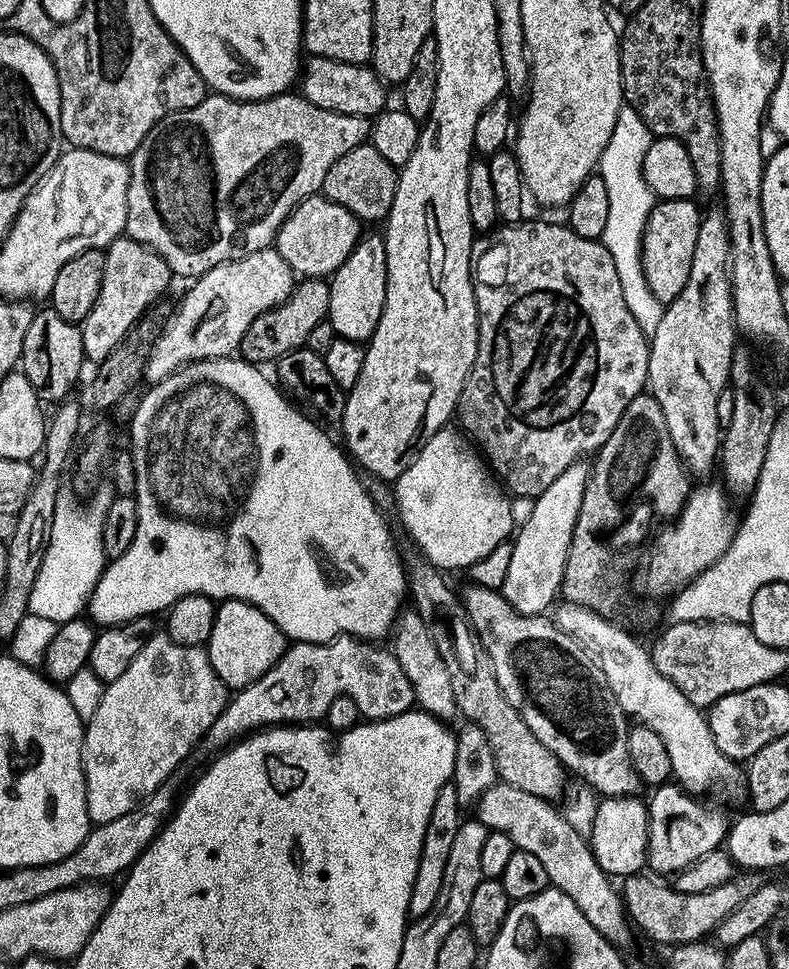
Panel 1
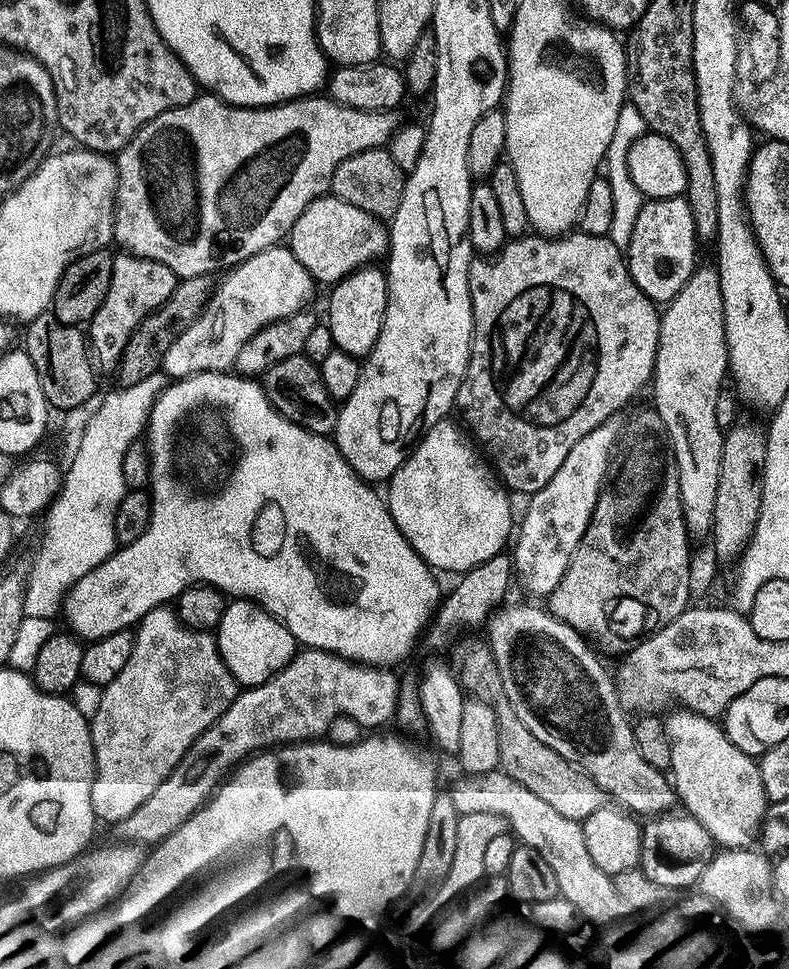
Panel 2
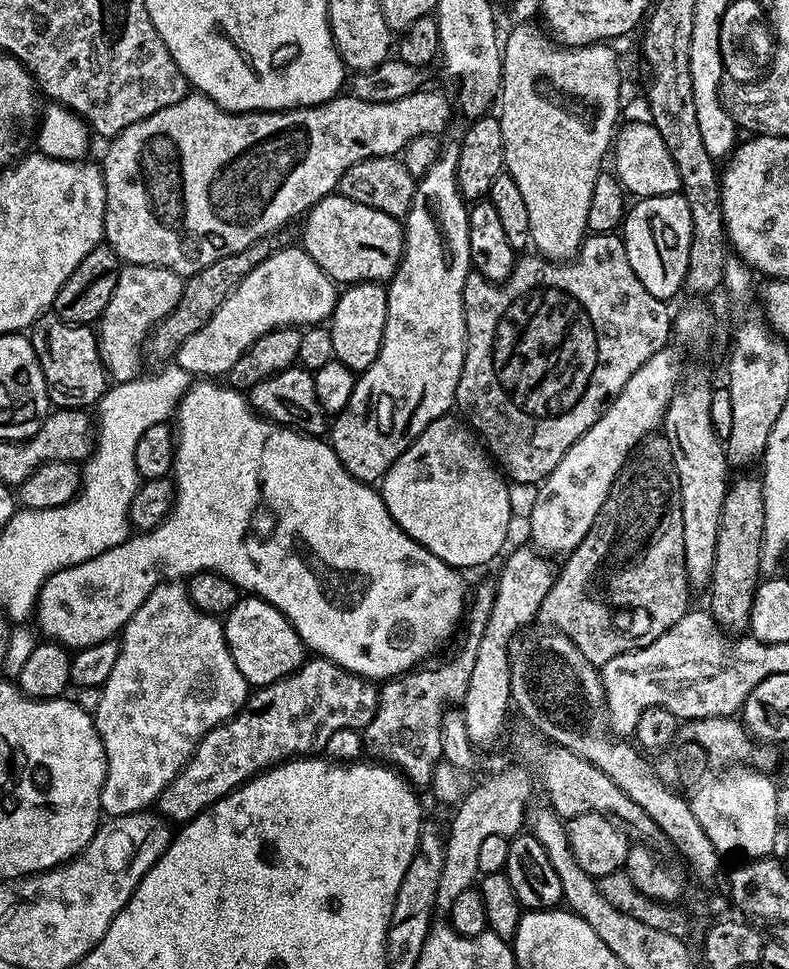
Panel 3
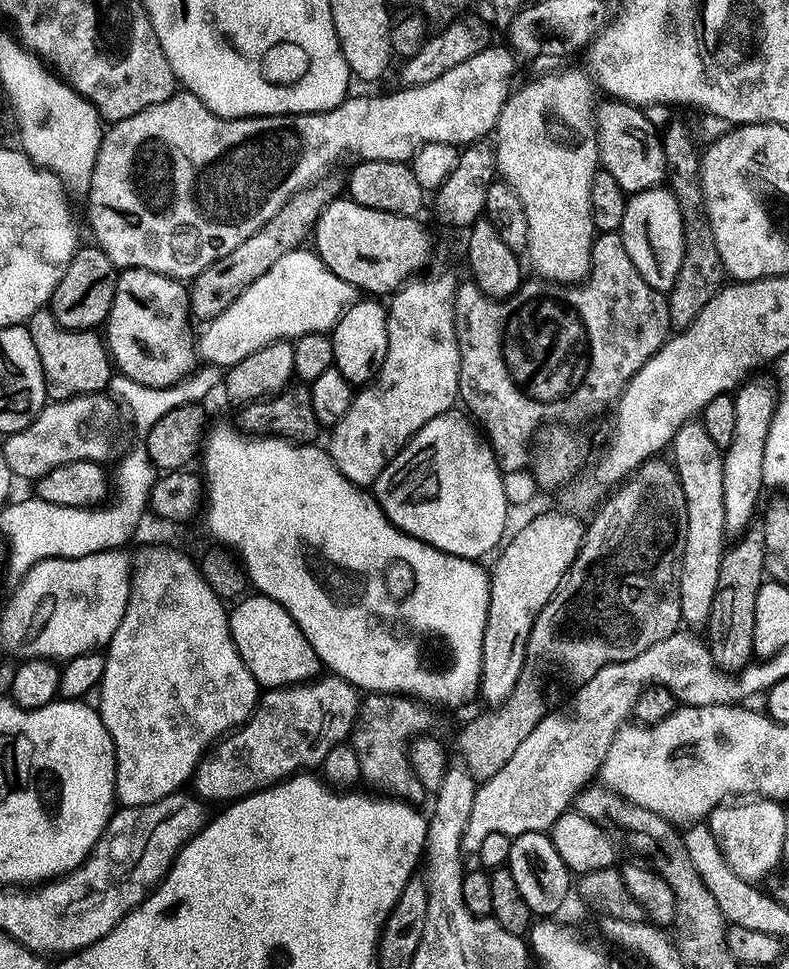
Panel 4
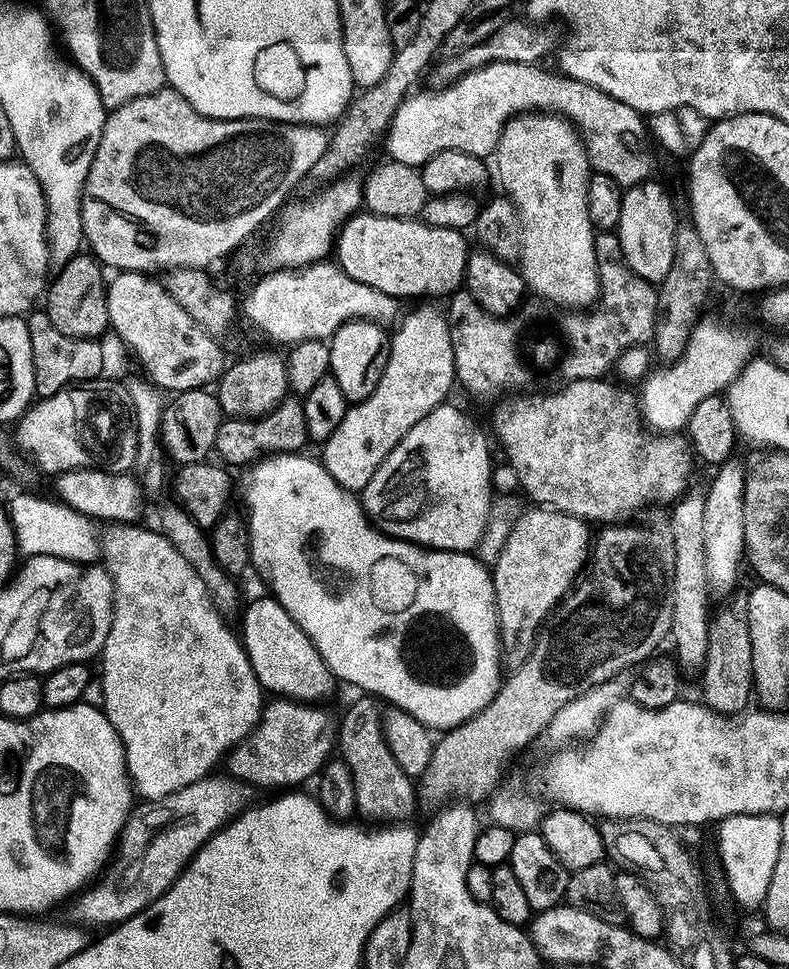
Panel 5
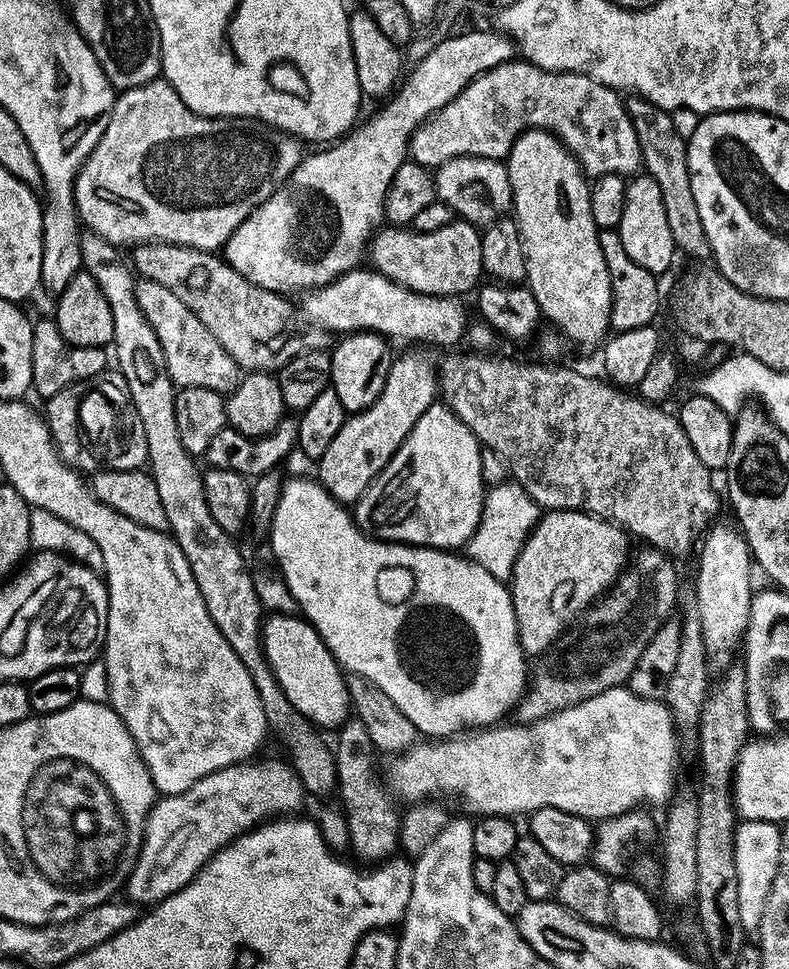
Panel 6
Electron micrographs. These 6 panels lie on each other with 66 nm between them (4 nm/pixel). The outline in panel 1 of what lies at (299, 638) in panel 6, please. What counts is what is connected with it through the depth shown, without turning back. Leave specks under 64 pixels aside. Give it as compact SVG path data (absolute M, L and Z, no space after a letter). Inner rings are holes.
M226 600L216 609L206 651L210 666L214 666L214 674L218 674L230 690L239 690L262 678L262 674L266 674L266 670L282 658L289 643L282 629L255 604L247 604L244 600Z

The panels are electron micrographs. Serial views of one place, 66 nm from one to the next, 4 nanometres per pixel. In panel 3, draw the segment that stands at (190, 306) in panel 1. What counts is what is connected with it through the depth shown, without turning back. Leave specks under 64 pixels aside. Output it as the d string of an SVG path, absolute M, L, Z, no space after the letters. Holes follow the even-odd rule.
M303 247L273 251L244 276L210 322L182 344L176 355L177 367L193 376L204 374L206 378L218 378L218 375L227 375L249 348L268 332L293 326L323 325L336 308L337 295L337 285Z

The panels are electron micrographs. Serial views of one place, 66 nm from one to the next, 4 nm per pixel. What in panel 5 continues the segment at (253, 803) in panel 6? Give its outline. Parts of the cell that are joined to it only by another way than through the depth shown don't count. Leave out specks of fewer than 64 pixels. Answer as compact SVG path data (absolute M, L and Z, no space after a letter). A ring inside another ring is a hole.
M209 774L205 776L204 779L194 782L190 786L186 786L174 794L166 794L161 800L141 803L141 808L140 805L133 807L132 815L129 816L127 822L124 824L124 831L120 833L120 838L118 841L118 853L120 852L120 857L118 857L116 861L114 861L115 859L111 861L110 867L99 877L98 883L95 886L89 887L87 890L79 893L79 895L77 895L75 899L67 905L67 908L69 907L67 919L71 921L72 924L81 926L91 926L90 924L108 924L104 926L115 926L122 924L125 920L130 919L131 916L136 916L140 912L143 912L144 909L149 908L150 905L155 902L155 900L158 899L164 891L166 891L166 889L171 888L172 883L180 877L180 873L183 872L184 867L188 864L188 861L195 856L196 851L200 849L200 847L202 847L202 845L206 843L215 832L220 831L225 824L229 824L230 821L236 819L236 817L239 816L245 808L249 807L249 785L242 784L239 780L233 780L224 774L221 774L221 776L216 775L217 774Z

